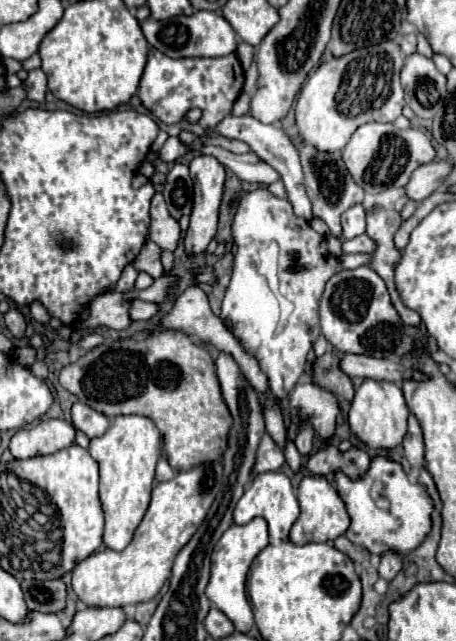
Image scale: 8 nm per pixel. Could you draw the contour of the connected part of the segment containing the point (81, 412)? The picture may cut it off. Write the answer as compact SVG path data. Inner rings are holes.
M76 402L72 406L72 424L82 430L88 438L100 438L110 428L110 422L104 414L98 414L96 410L90 410L90 406Z

